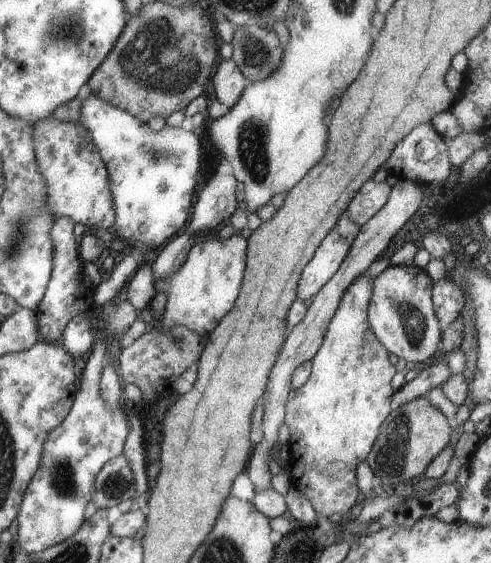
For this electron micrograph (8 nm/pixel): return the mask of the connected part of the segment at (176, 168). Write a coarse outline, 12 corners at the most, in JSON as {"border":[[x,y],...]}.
{"border":[[93,94],[79,122],[110,176],[131,246],[96,286],[116,299],[188,224],[199,131],[153,131]]}

